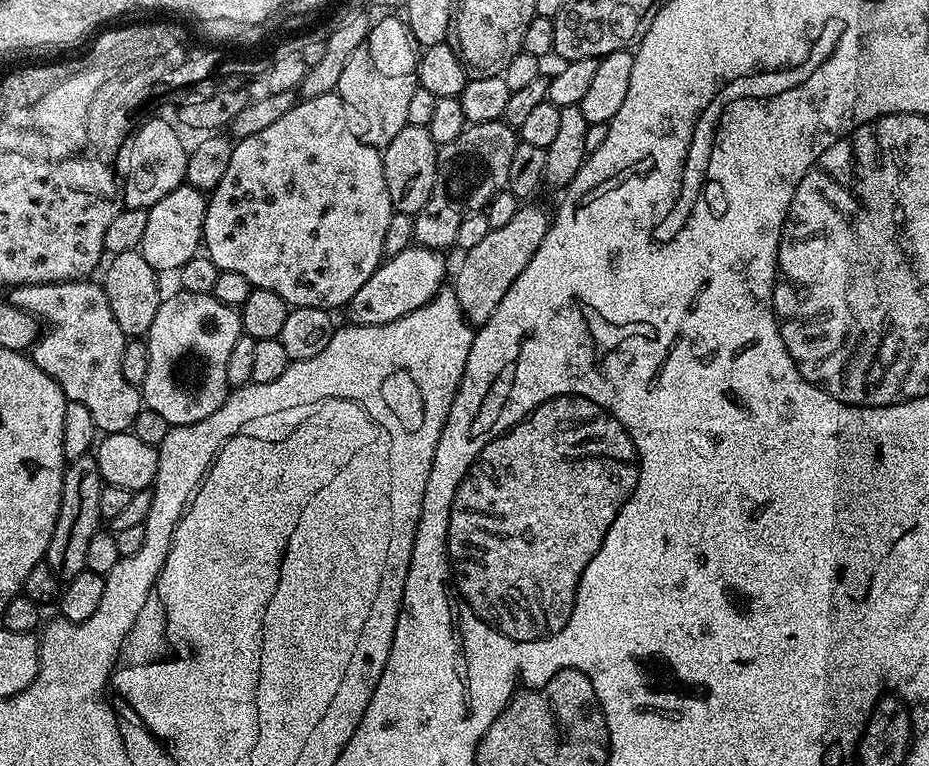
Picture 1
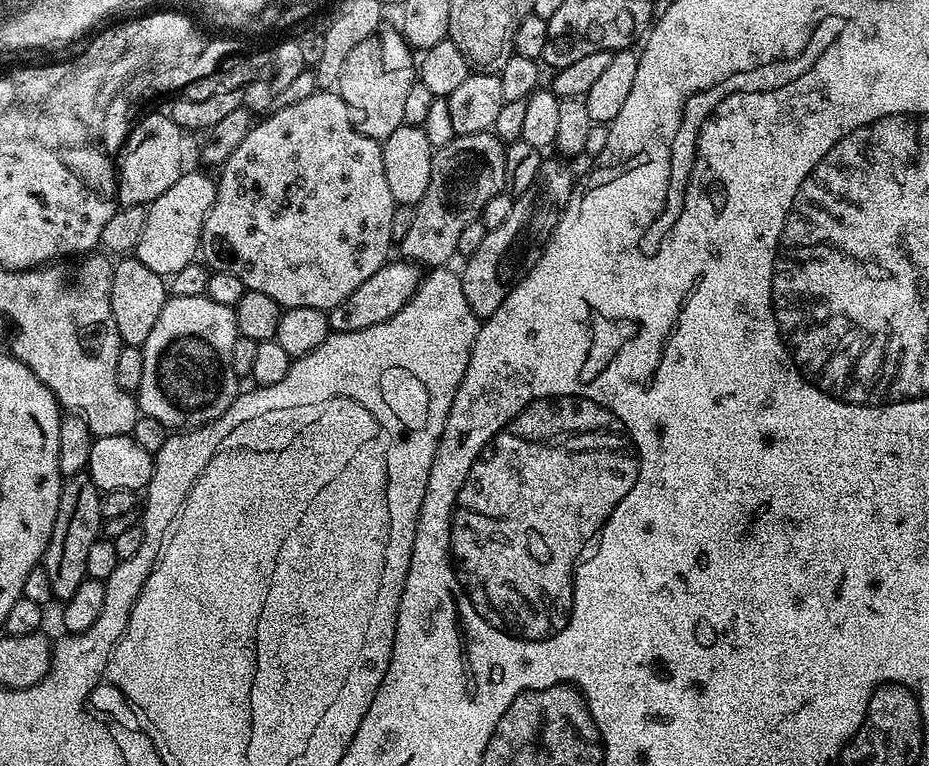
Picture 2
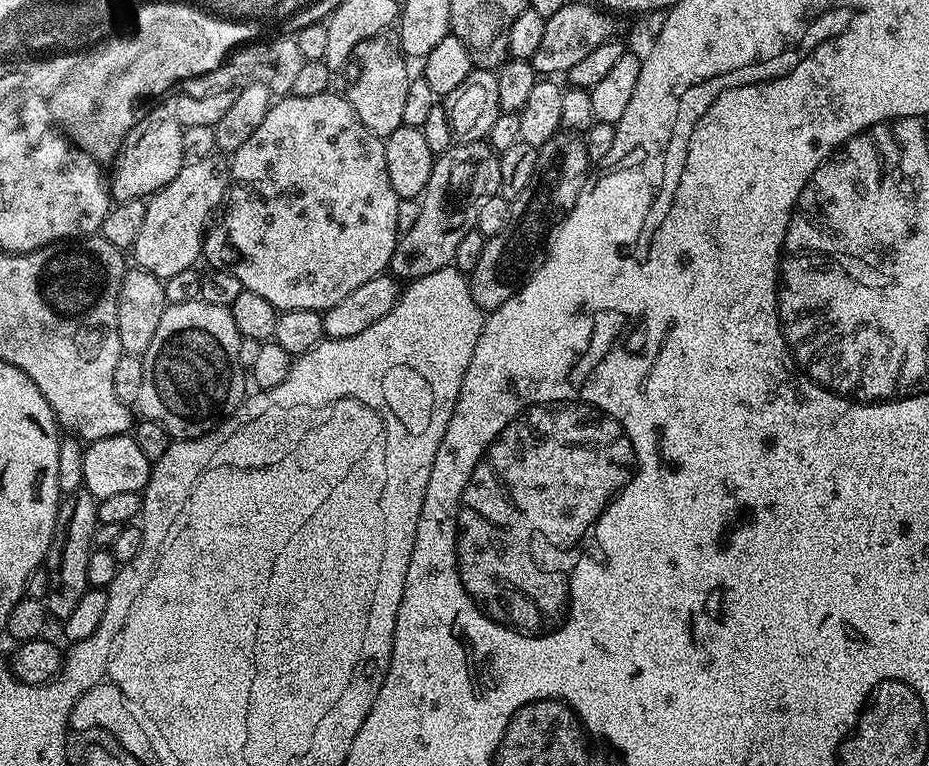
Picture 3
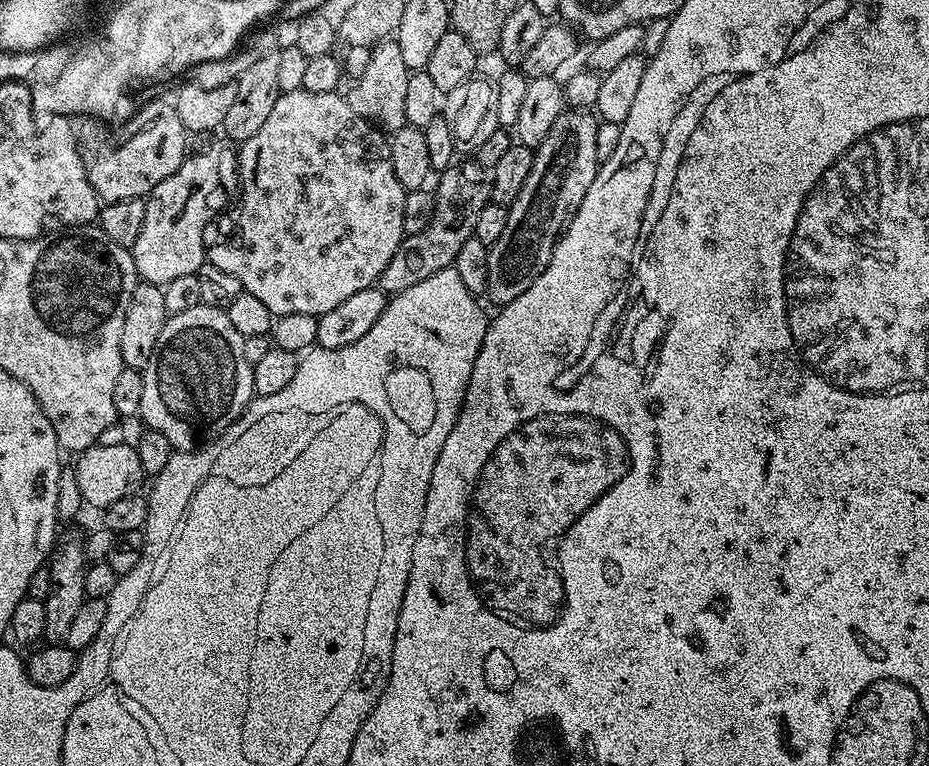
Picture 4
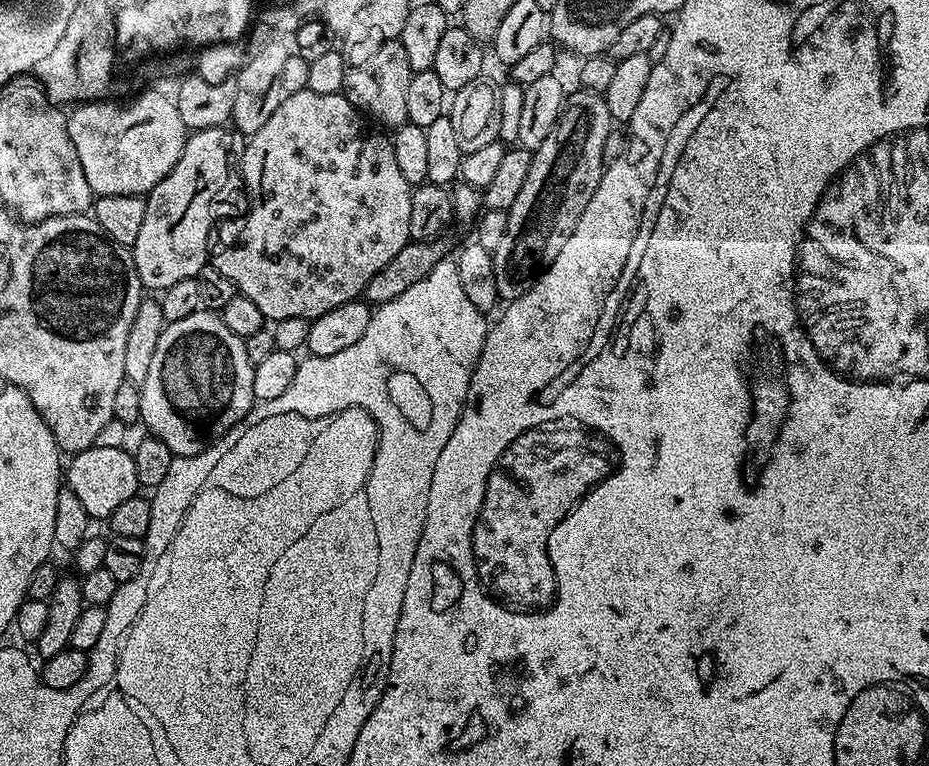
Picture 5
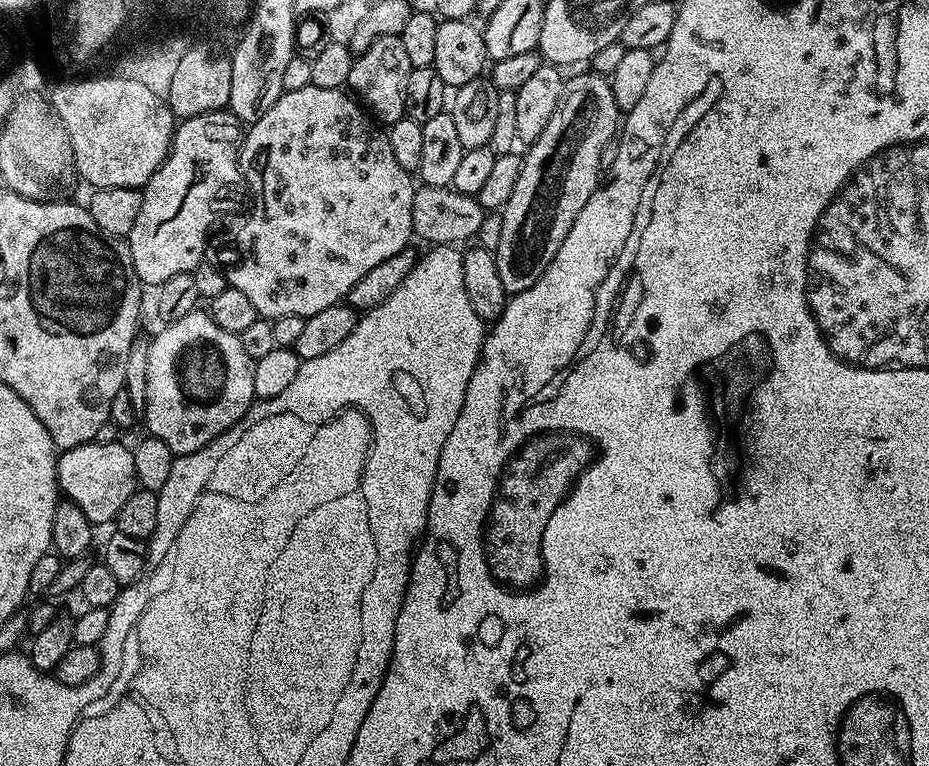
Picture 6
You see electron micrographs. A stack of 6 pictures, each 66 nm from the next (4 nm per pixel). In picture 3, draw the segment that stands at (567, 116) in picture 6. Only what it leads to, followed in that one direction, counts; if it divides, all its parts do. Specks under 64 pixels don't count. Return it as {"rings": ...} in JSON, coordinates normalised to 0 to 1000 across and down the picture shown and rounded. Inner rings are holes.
{"rings":[[[604,170],[596,180],[592,180],[592,185],[580,193],[577,200],[575,232],[571,232],[571,243],[566,243],[566,248],[562,248],[562,253],[550,262],[551,278],[546,295],[548,304],[564,303],[564,345],[551,330],[546,307],[526,308],[519,326],[519,337],[515,337],[515,347],[506,358],[508,388],[522,409],[531,407],[536,399],[540,399],[540,394],[548,392],[560,377],[566,364],[566,356],[572,358],[581,349],[586,339],[587,325],[583,320],[588,309],[611,281],[618,264],[622,264],[622,253],[629,247],[629,236],[634,234],[634,230],[632,191],[621,174]]]}

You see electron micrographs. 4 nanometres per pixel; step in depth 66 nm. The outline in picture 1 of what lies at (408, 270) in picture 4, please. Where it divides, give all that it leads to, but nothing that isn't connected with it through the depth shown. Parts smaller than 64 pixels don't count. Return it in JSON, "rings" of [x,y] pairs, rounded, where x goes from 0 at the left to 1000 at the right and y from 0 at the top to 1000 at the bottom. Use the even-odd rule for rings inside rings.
{"rings":[[[541,155],[527,159],[515,159],[504,162],[489,185],[473,189],[469,201],[469,231],[467,232],[467,248],[453,277],[448,278],[445,289],[443,312],[451,322],[479,326],[487,324],[491,316],[493,295],[497,295],[497,285],[508,277],[524,273],[525,265],[547,243],[549,227],[549,206],[553,206],[553,196],[558,187],[558,172],[552,163],[544,162]]]}

